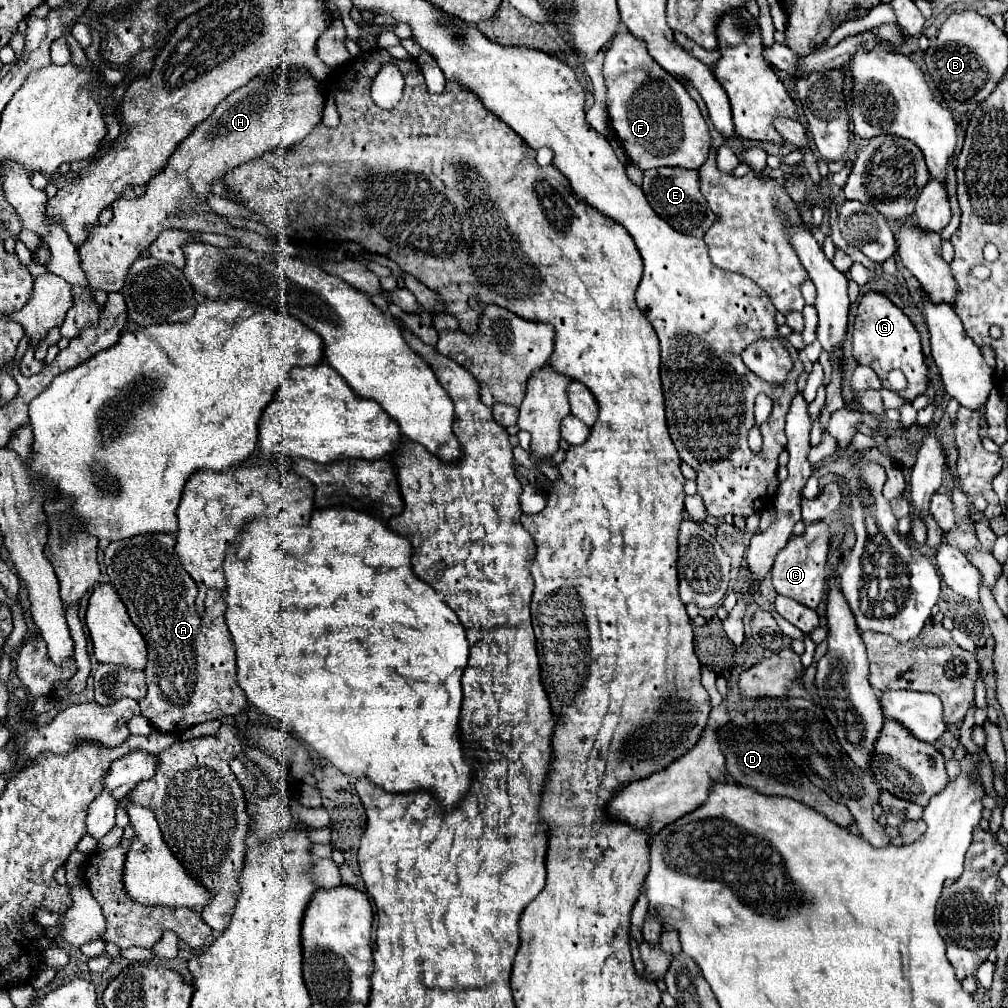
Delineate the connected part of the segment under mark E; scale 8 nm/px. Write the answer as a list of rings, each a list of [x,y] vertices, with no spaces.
[[[658,167],[644,171],[644,183],[642,191],[652,205],[652,209],[676,231],[684,235],[704,237],[704,233],[714,223],[714,213],[710,211],[704,195],[698,187],[698,171],[680,171],[680,167]]]

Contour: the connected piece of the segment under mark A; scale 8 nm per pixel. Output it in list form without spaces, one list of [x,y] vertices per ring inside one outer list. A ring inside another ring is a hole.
[[[144,533],[138,537],[128,537],[122,541],[114,541],[106,547],[104,563],[110,581],[118,591],[118,597],[126,605],[130,619],[140,629],[148,645],[148,667],[144,671],[148,695],[140,701],[142,715],[152,723],[156,731],[182,735],[186,729],[198,723],[220,719],[226,715],[238,715],[246,707],[246,695],[236,685],[236,659],[224,617],[224,597],[218,589],[212,589],[206,597],[204,615],[196,613],[194,599],[198,587],[194,579],[184,571],[174,551],[174,545],[174,533]]]

